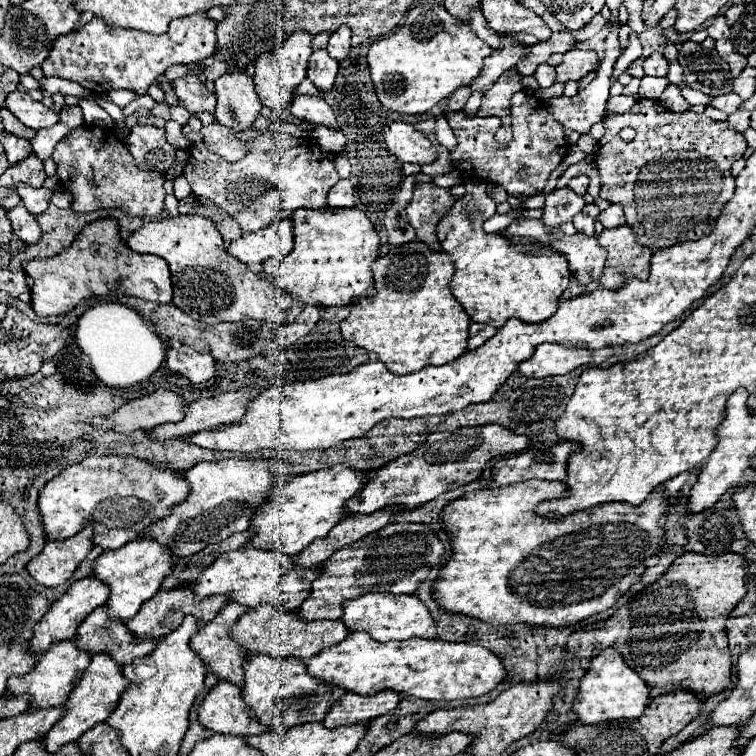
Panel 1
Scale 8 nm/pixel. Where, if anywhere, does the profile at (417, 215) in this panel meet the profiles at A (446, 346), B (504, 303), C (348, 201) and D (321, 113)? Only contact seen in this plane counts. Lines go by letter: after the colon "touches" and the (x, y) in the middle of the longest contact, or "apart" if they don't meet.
A: touches (422, 242)
B: touches (442, 218)
C: apart
D: apart

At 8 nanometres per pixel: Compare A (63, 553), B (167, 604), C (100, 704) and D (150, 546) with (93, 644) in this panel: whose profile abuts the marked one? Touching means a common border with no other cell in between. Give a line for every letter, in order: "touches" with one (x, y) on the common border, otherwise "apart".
A: apart
B: touches (137, 637)
C: touches (109, 656)
D: touches (112, 618)

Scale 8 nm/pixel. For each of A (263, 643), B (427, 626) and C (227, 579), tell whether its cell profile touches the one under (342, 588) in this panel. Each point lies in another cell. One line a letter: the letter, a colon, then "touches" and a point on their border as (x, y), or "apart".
A: touches (315, 619)
B: touches (370, 592)
C: touches (309, 588)

